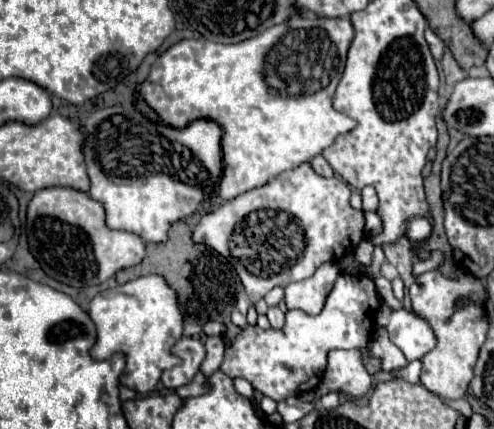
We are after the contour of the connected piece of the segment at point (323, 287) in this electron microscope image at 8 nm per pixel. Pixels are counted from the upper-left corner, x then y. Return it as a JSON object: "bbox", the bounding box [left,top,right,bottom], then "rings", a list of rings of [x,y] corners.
{"bbox":[285,263,339,315],"rings":[[[323,263],[313,277],[285,287],[285,303],[289,309],[303,309],[309,315],[319,315],[327,295],[339,277],[337,263]]]}

